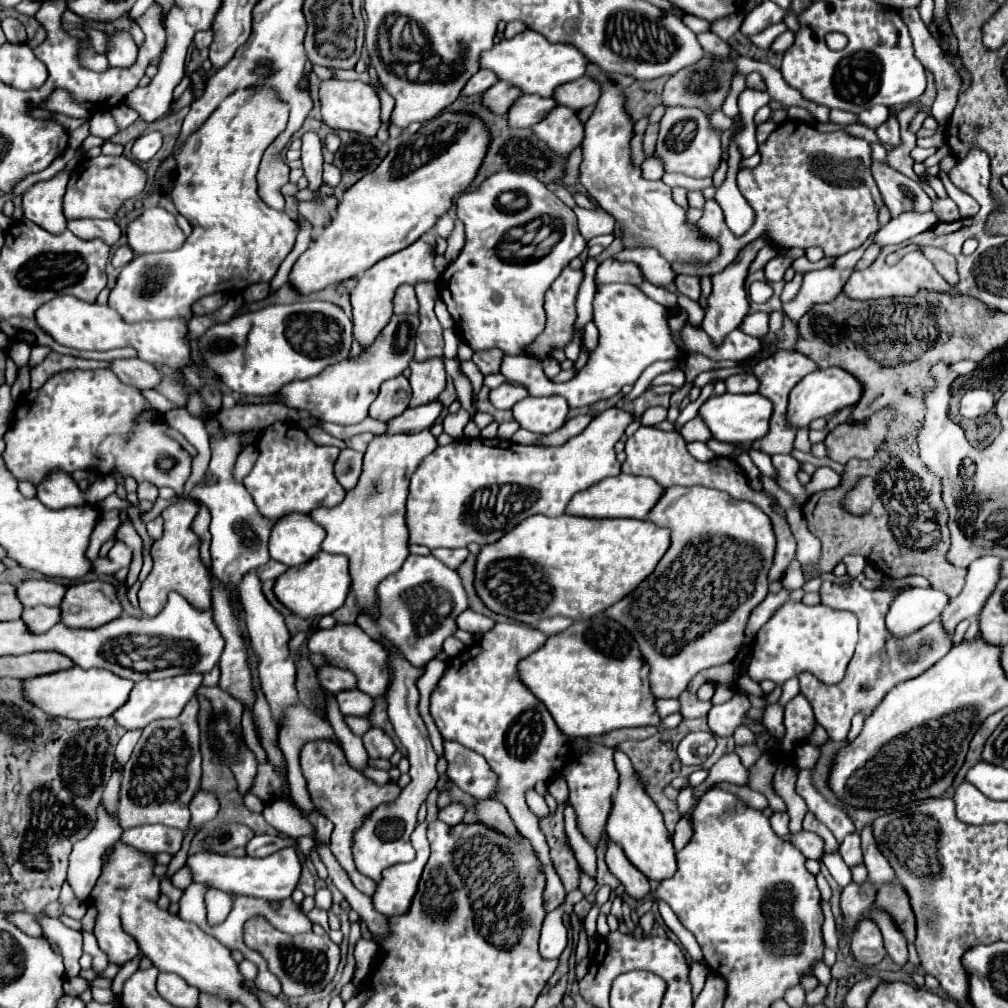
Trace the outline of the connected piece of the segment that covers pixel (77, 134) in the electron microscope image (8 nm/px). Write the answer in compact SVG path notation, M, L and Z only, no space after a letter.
M86 122L78 129L69 134L69 147L77 149L82 145L82 142L90 135L89 123Z

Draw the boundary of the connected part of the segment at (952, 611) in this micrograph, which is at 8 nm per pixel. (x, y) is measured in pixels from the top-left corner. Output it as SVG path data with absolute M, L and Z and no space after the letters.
M986 555L976 559L968 567L966 585L958 597L950 601L950 605L942 611L940 619L946 625L946 629L954 629L960 621L976 617L988 597L994 593L996 583L1000 579L1000 567L1002 559L994 555Z

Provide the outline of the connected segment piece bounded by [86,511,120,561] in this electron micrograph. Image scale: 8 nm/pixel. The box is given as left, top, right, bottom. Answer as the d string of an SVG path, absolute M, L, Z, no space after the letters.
M108 511L108 513L102 513L102 519L98 521L94 533L92 533L92 539L90 539L90 547L86 551L88 559L94 561L94 557L98 557L98 551L100 547L114 537L116 529L120 525L120 519L118 519L118 511Z

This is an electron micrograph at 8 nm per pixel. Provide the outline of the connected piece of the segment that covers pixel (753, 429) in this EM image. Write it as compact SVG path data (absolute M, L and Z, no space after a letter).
M724 393L720 397L710 397L700 407L700 417L710 427L714 439L726 443L752 443L756 439L762 439L768 433L770 415L772 415L772 403L760 393L750 393L750 395Z

